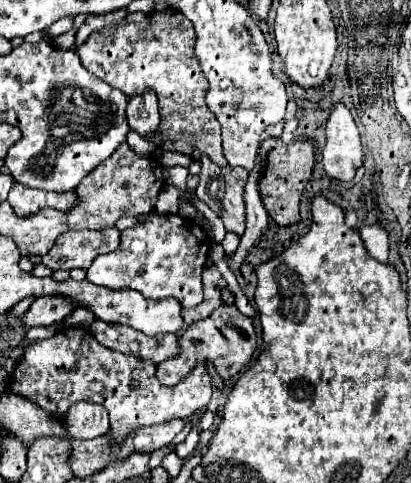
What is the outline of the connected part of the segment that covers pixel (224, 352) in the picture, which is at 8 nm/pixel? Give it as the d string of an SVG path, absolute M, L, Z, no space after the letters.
M222 303L206 319L200 319L200 321L194 321L188 325L188 329L180 335L180 355L170 357L168 361L162 361L158 365L158 379L164 385L172 387L172 385L180 383L200 361L204 361L206 365L214 365L216 373L224 381L230 381L246 367L254 349L256 349L256 333L254 333L252 319L242 315L236 305Z

